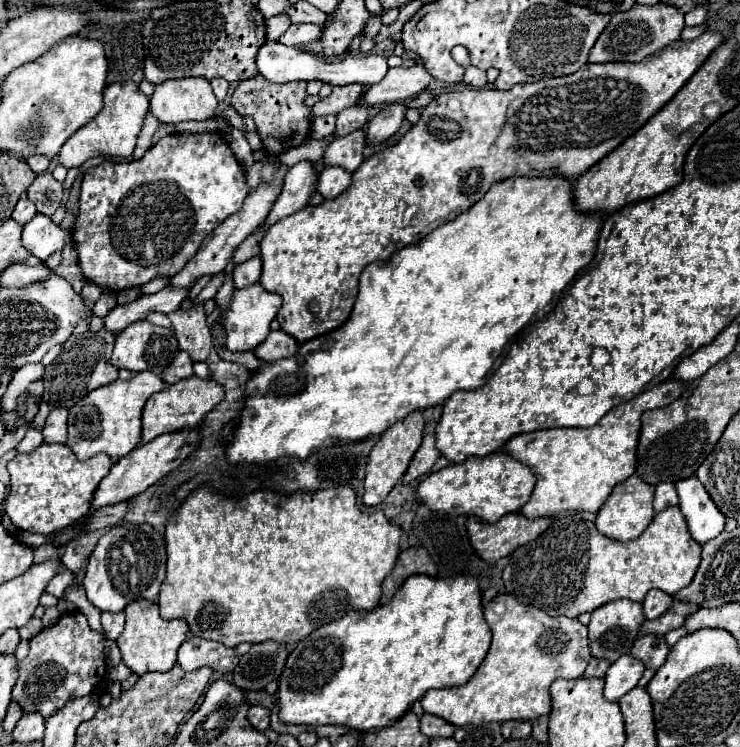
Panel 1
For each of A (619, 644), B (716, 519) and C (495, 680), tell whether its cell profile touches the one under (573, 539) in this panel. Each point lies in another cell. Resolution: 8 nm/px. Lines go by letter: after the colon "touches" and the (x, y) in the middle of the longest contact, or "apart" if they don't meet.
A: touches (616, 600)
B: touches (687, 527)
C: touches (537, 607)

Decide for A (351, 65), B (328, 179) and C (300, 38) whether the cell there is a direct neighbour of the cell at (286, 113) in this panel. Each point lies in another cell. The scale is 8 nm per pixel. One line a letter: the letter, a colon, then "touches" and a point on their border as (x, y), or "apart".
A: touches (278, 82)
B: apart
C: apart

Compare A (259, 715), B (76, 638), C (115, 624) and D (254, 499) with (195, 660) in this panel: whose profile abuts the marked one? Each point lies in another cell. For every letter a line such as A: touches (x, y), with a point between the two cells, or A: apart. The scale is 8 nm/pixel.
A: apart
B: apart
C: apart
D: touches (212, 640)

